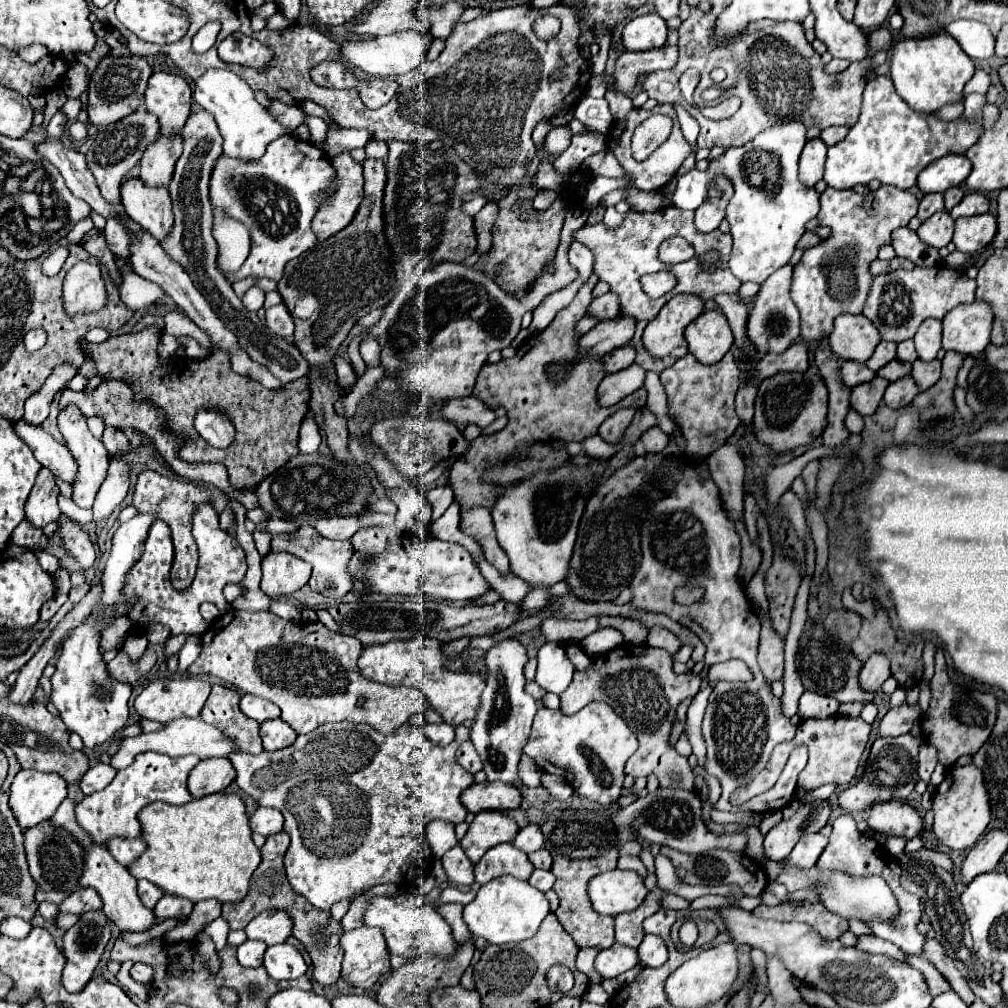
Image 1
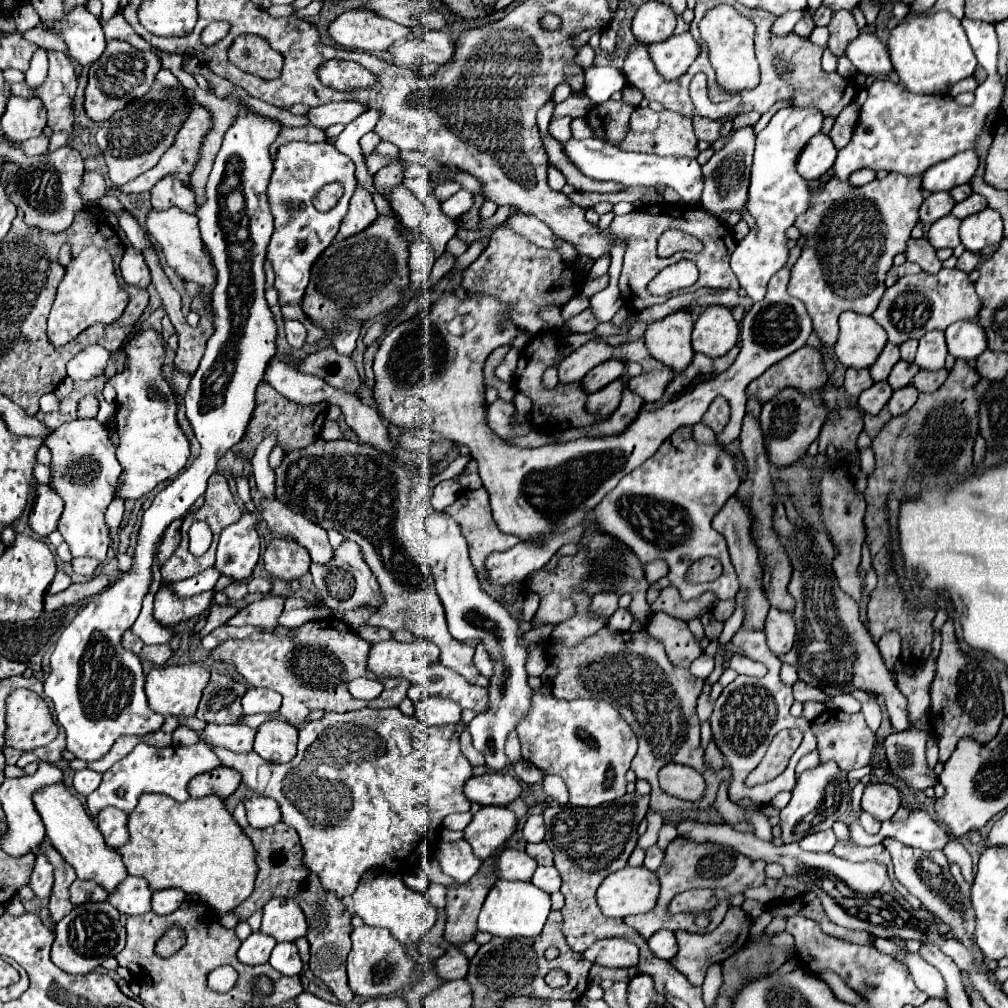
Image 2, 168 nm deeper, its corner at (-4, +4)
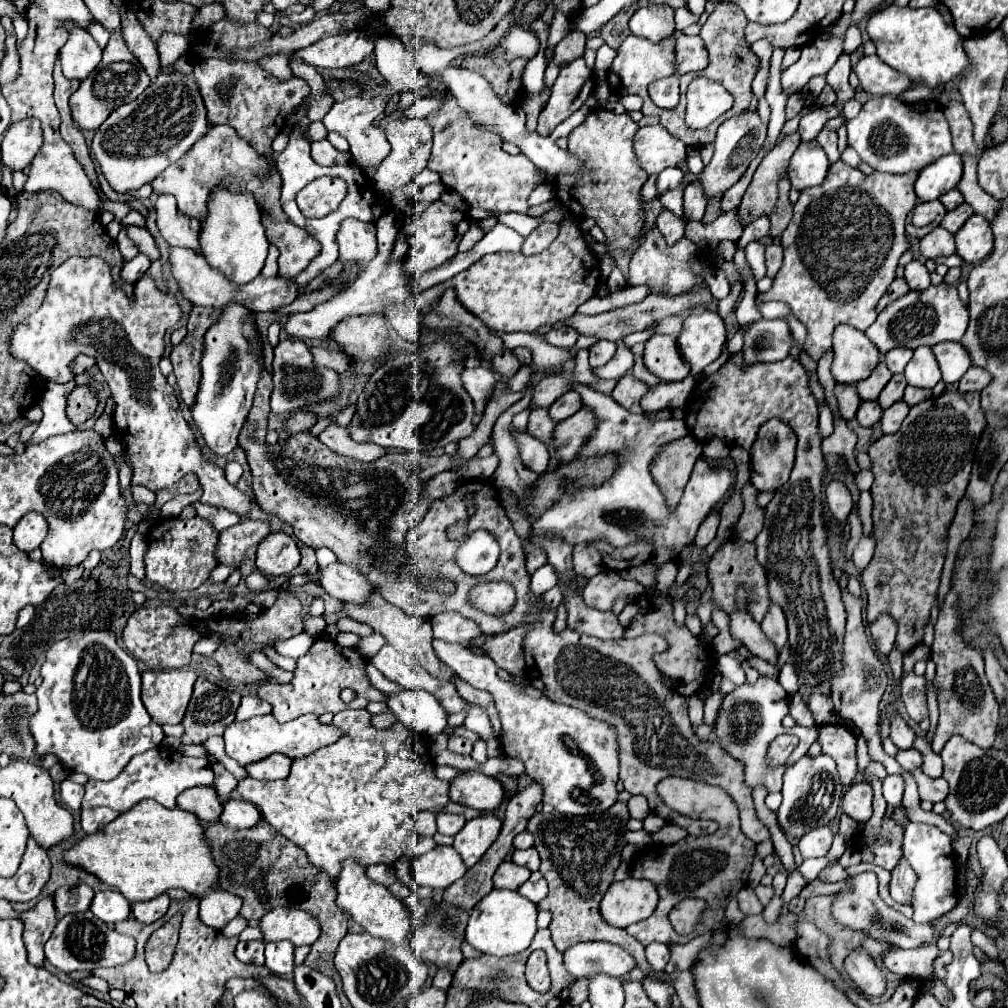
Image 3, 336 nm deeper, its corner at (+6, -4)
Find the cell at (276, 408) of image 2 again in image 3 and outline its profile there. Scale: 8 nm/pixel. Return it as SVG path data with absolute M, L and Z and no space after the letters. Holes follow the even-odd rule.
M296 412L290 420L288 420L288 430L292 434L296 432L302 432L302 430L310 430L314 426L316 418L310 414L310 412Z

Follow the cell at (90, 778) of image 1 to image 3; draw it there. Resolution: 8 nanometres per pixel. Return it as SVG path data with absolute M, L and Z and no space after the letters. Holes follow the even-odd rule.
M64 780L60 786L60 798L62 802L72 808L72 810L80 810L82 806L82 796L84 796L84 786L82 784L74 784L70 780Z

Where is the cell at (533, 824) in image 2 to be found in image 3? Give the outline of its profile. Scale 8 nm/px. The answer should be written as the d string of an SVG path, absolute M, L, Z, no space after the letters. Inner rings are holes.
M526 830L514 836L514 848L518 848L518 850L526 850L532 844L534 844L534 836L530 832L526 832Z

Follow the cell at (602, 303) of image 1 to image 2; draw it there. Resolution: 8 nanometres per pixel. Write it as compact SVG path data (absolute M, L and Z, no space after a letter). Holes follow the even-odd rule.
M586 308L584 312L580 312L578 316L574 316L568 322L568 328L572 332L594 332L596 326L598 326L598 320L596 320L596 316L594 316L594 312L590 308Z

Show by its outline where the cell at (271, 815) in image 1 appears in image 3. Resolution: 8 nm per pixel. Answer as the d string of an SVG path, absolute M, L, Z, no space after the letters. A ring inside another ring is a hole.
M230 798L228 802L224 802L224 810L220 816L220 822L226 824L228 828L252 828L260 822L260 812L254 804L246 802L246 800L234 800Z

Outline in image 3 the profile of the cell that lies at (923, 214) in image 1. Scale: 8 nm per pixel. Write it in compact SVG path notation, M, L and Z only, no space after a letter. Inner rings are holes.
M940 200L932 202L920 202L914 206L914 210L908 214L906 222L906 232L912 238L922 238L936 226L940 226L942 218L946 214L946 208L940 204Z

